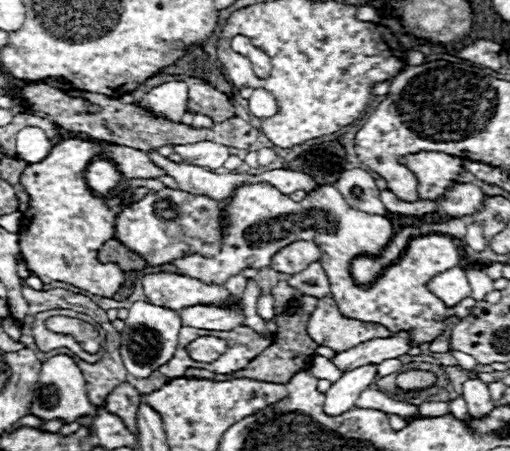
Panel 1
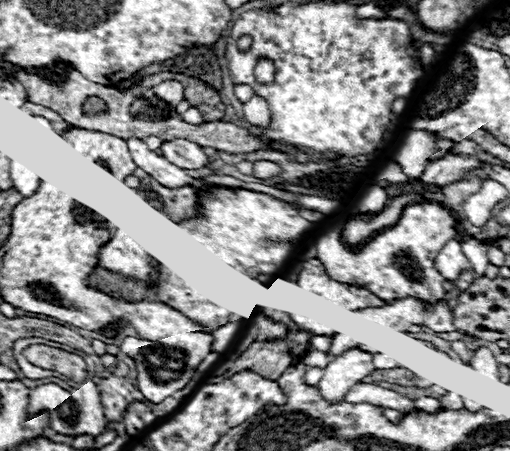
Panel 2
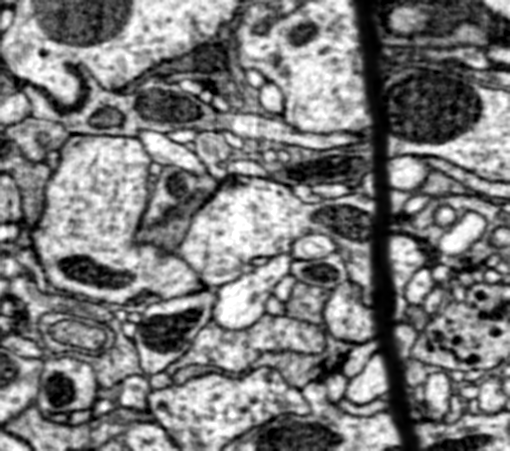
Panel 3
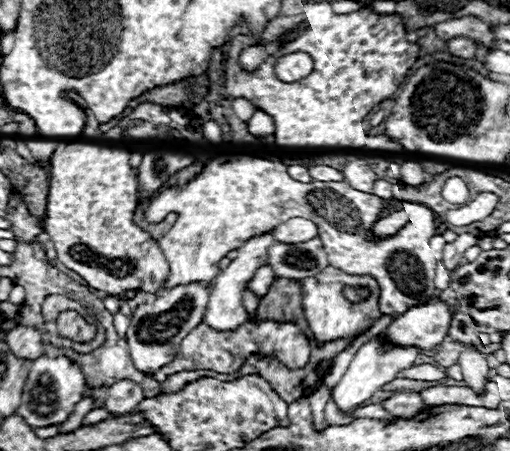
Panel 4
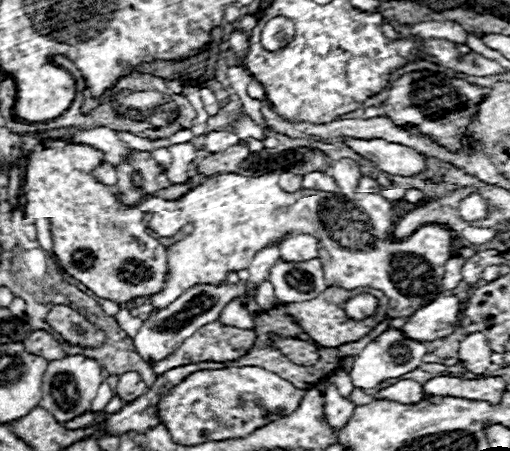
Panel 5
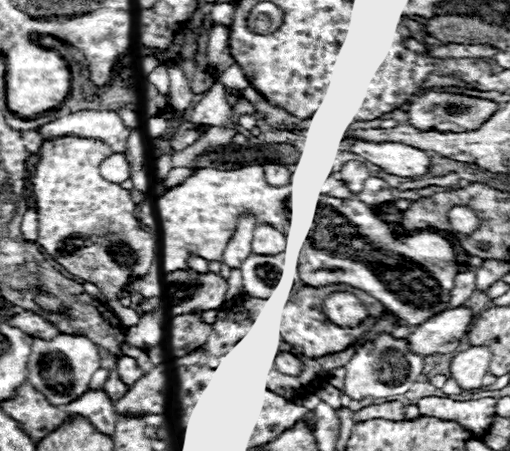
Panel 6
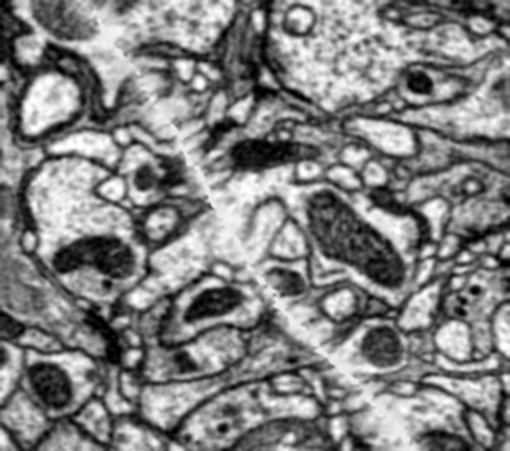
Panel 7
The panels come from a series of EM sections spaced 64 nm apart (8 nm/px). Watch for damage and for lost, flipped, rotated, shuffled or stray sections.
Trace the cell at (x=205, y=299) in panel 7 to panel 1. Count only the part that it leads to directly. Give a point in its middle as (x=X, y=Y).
(x=151, y=333)

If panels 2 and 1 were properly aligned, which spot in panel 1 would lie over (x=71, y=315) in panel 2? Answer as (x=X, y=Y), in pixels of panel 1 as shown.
(x=92, y=283)

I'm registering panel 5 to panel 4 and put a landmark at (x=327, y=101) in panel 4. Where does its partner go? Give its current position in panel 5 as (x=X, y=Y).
(x=307, y=68)

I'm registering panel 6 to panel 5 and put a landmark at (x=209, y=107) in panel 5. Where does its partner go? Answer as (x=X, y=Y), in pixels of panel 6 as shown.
(x=181, y=95)

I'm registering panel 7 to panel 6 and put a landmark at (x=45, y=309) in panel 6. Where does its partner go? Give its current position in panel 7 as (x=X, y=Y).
(x=42, y=329)

